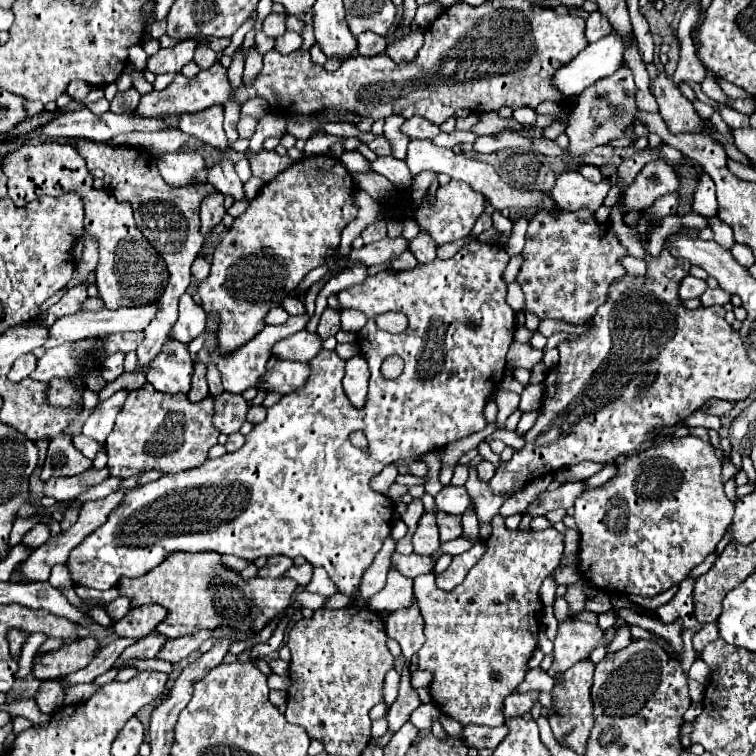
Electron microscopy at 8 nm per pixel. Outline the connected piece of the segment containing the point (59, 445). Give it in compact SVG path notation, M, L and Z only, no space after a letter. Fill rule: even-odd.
M58 434L50 440L48 456L40 476L46 482L52 477L76 476L89 468L92 468L92 460L88 460L76 450L76 446L72 446L72 434Z

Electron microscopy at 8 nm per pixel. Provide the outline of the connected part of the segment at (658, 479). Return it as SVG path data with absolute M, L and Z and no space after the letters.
M696 436L666 440L660 446L652 446L618 462L614 478L576 498L574 520L580 532L578 572L602 592L652 598L680 584L692 568L714 552L732 522L732 514L734 504L724 494L722 462L712 444Z

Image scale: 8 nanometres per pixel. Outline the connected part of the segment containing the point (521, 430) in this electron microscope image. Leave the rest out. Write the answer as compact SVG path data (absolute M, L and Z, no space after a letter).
M534 410L534 412L526 412L526 414L520 418L516 432L518 432L518 434L526 434L526 430L528 430L530 426L534 426L534 422L536 422L536 418L538 418L538 416L540 416L540 410Z

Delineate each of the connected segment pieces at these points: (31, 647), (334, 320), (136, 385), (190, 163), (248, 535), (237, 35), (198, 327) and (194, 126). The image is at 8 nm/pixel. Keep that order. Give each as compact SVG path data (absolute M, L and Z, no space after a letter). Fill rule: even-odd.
M30 634L22 646L22 652L20 652L20 658L18 658L18 672L16 672L16 678L26 678L30 672L32 672L32 660L34 660L34 654L38 650L38 646L46 640L44 634Z
M326 308L322 312L320 324L318 324L318 336L328 338L328 336L334 336L338 330L340 330L340 312L332 310L332 308Z
M125 372L114 382L108 383L105 388L99 392L98 399L102 402L121 389L128 389L130 391L140 389L146 381L146 374L144 372Z
M174 152L154 156L160 176L170 186L186 186L192 182L194 174L204 168L204 158L198 152Z
M468 242L466 246L462 246L462 250L450 258L450 260L434 260L430 264L420 264L412 270L406 272L396 272L396 274L388 274L378 272L376 276L366 278L362 284L350 286L342 292L338 292L338 300L342 308L356 308L362 310L368 316L368 324L358 332L358 342L360 342L360 352L364 354L364 358L368 360L370 366L370 388L368 388L368 396L366 396L366 404L362 410L356 410L350 402L348 396L342 390L342 376L344 376L344 360L336 354L336 352L324 352L320 350L320 354L316 354L316 358L312 358L308 362L310 366L310 376L308 382L300 388L294 390L290 394L284 394L272 408L268 408L268 416L264 422L256 424L252 428L252 432L246 436L246 444L232 452L232 454L224 454L222 458L216 460L206 460L202 466L186 470L186 472L178 472L178 474L164 474L162 478L158 478L156 482L148 482L144 486L136 486L134 490L130 490L130 494L124 496L124 502L120 502L120 506L116 506L116 510L112 510L112 514L108 516L108 522L104 522L104 526L96 528L92 534L88 534L88 538L84 538L84 542L80 542L80 546L76 546L76 550L72 550L72 554L68 556L68 570L72 576L74 586L84 586L84 588L94 588L94 590L108 590L118 586L120 578L140 578L144 574L148 574L152 568L156 568L168 554L174 552L218 552L218 554L234 554L238 558L250 560L254 562L260 556L276 556L276 554L284 554L288 558L296 558L296 556L304 556L312 566L322 566L328 576L334 580L334 584L338 586L338 590L346 596L354 596L354 592L358 590L360 578L364 574L364 570L372 564L374 556L378 554L384 538L390 534L390 526L392 526L392 514L394 514L394 502L378 492L374 492L368 482L372 476L380 474L384 466L394 464L396 460L406 460L406 458L414 458L414 456L422 456L426 452L436 452L442 450L444 446L448 446L454 440L460 440L464 436L470 436L474 432L480 432L486 426L486 418L484 418L484 406L488 396L492 396L496 392L496 388L500 386L502 378L504 378L504 366L506 366L506 352L514 340L514 310L506 304L506 282L502 280L502 272L508 266L508 254L504 250L502 244L484 244L484 242ZM384 312L402 312L408 318L408 328L400 334L390 334L386 330L380 330L374 322L374 316L384 314ZM474 320L478 326L472 328L468 322ZM390 354L398 354L404 360L404 372L394 378L388 380L380 374L380 366L384 362L384 358L388 358ZM352 432L364 432L364 436L368 438L368 452L358 450L356 446L350 444L350 434Z
M254 12L254 18L248 19L231 37L231 44L222 51L222 55L232 57L235 50L242 44L245 35L253 29L256 22L256 12Z
M184 294L180 298L178 322L174 324L176 340L188 346L196 336L204 332L204 322L206 322L206 312L202 310L202 306L196 304L190 294Z
M210 106L204 112L182 114L180 130L188 136L202 140L204 144L212 144L216 148L226 148L226 134L222 128L224 122L224 106Z

